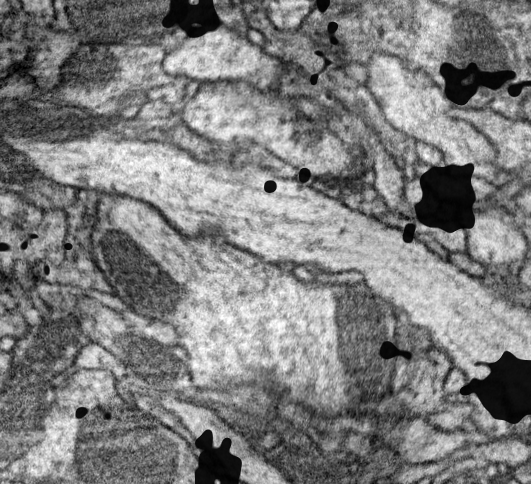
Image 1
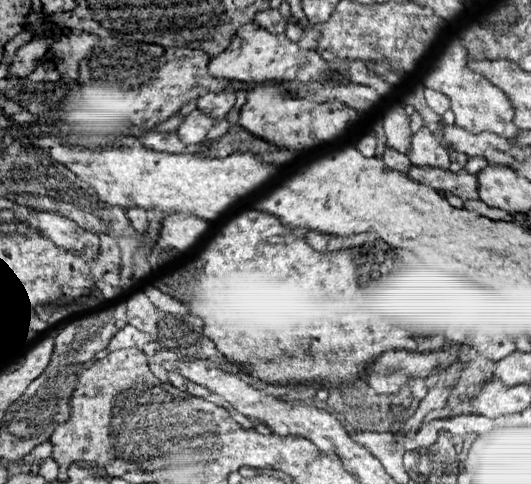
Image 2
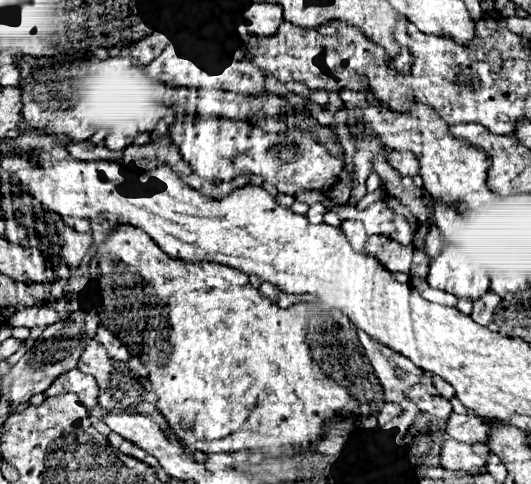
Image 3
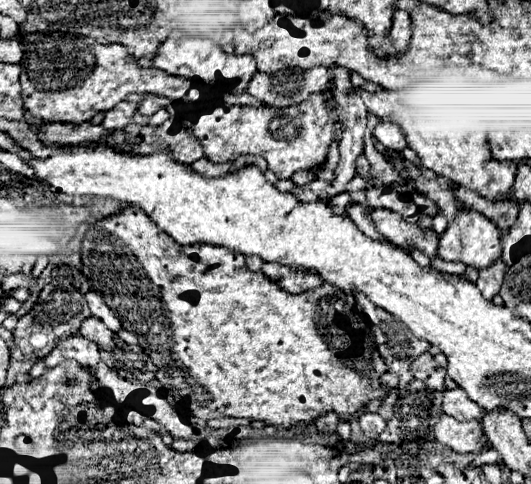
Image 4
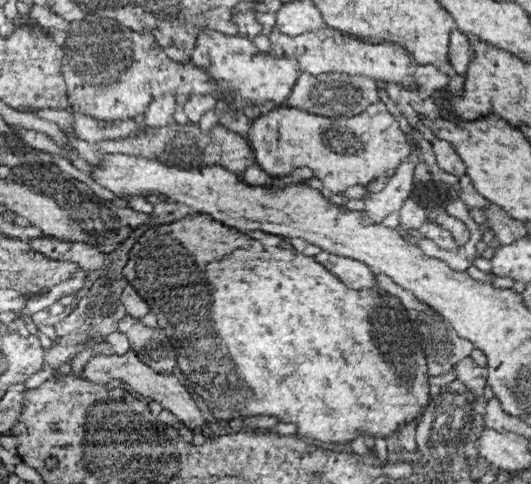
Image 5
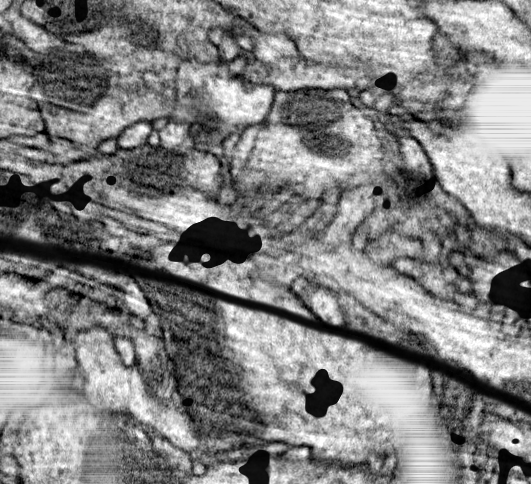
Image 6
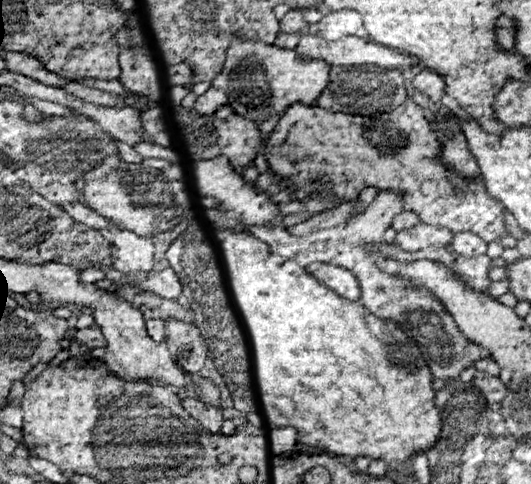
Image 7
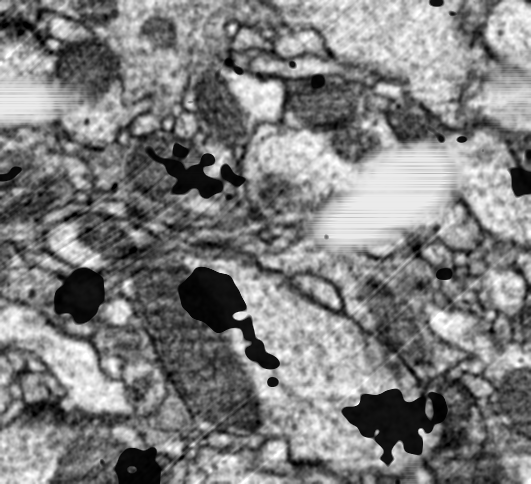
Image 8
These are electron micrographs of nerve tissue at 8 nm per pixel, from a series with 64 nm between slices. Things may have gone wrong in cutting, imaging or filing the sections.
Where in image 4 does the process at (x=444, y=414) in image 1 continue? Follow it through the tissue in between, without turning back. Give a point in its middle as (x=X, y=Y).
(x=457, y=405)

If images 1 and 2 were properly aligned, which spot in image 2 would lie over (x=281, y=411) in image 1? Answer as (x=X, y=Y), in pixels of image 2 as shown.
(x=316, y=356)

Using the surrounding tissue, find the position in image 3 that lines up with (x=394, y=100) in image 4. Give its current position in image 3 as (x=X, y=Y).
(x=407, y=129)

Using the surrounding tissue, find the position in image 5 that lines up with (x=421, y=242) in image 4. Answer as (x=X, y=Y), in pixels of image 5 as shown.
(x=471, y=256)

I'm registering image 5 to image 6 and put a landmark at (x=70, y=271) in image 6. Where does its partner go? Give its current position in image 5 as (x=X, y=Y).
(x=68, y=287)

